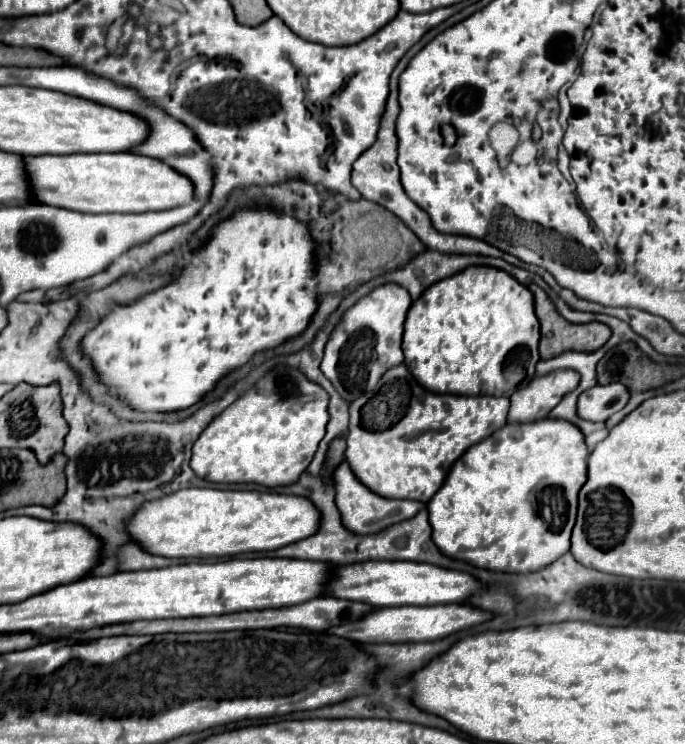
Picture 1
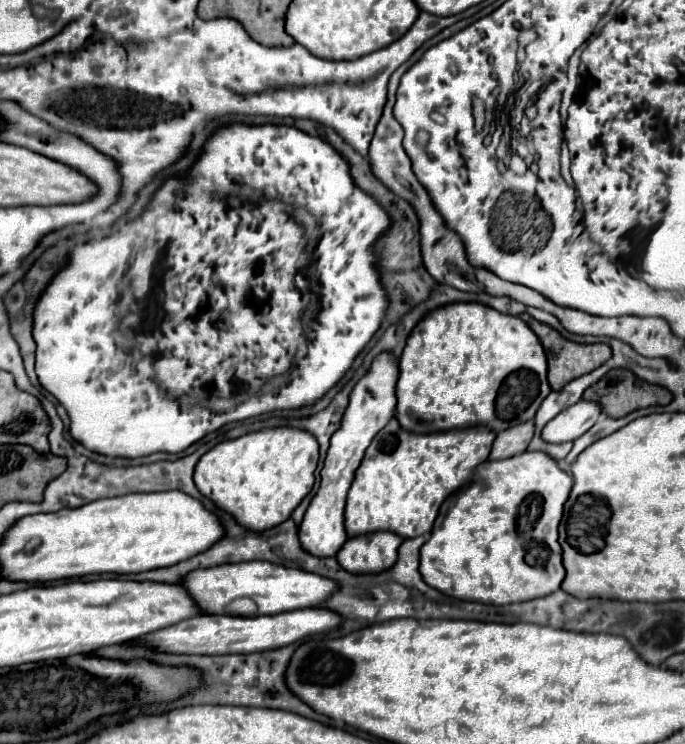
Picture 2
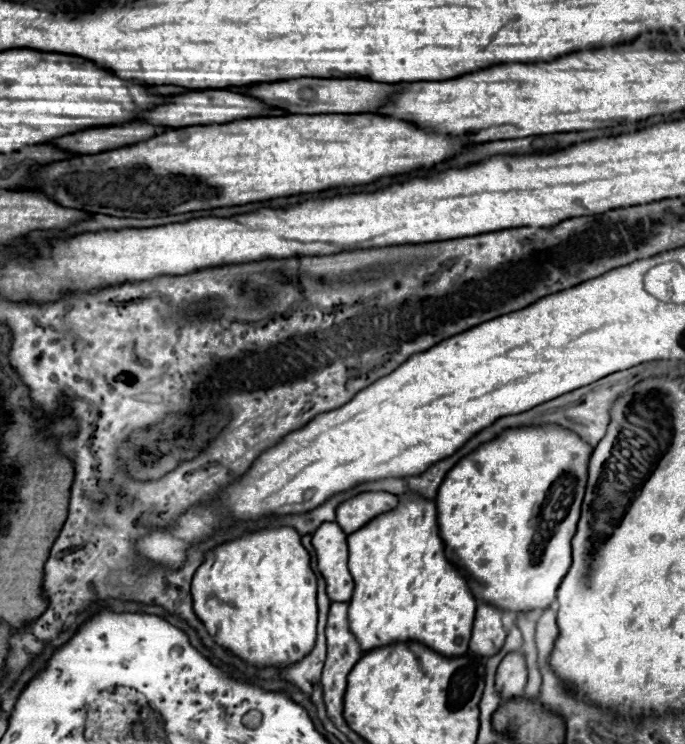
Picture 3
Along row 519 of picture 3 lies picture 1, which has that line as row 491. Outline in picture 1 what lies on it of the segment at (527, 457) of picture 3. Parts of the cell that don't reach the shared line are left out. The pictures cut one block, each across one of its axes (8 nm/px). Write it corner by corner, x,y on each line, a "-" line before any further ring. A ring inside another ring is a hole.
544,418
536,422
508,422
488,438
480,440
478,444
470,446
450,468
446,482
442,488
432,496
428,502
428,512
430,512
430,526
432,526
432,538
434,544
448,556
458,558
458,560
468,560
474,566
480,568
490,568
490,570
504,570
504,572
534,572
550,562
554,558
566,554
570,550
570,532
576,522
576,508
578,508
578,492
580,486
586,482
586,460
588,460
588,448
584,444
584,434
578,430
578,426
570,424
568,420
562,418

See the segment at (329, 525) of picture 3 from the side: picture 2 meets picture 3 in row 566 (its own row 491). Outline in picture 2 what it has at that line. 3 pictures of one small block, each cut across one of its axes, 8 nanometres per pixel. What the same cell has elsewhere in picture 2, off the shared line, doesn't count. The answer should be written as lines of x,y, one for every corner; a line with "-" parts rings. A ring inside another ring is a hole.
380,354
374,362
370,372
354,386
350,394
350,404
344,412
342,426
336,430
334,438
330,440
328,456
324,460
324,468
320,472
322,484
316,496
312,498
304,520
298,528
300,542
304,550
310,550
310,554
318,558
336,556
342,548
342,542
346,542
346,530
344,530
344,504
346,494
350,490
350,484
354,480
354,472
360,466
366,448
374,440
374,436
390,422
396,408
396,380
398,380
398,362
392,354

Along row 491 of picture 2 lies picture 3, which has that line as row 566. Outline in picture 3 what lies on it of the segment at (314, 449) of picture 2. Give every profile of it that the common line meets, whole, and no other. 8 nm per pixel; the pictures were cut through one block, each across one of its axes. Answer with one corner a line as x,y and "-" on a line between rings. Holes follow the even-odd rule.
268,524
268,526
258,528
258,530
248,530
242,536
226,540
226,542
214,546
210,552
206,552
204,562
200,564
200,568
196,570
196,574
192,578
192,588
190,590
192,590
196,616
204,622
208,632
224,648
228,648
230,652
234,652
236,656
240,656
242,660
246,660
252,666
278,666
278,668
282,668
282,666
288,666
290,662
296,662
302,656
306,656
306,652
310,652
310,648
314,646
314,640
316,640
316,618
318,618
318,614
316,614
316,588
318,588
318,582
316,582
316,574
310,568
310,554
302,546
298,532
294,532
294,528
290,528
290,526
270,526

